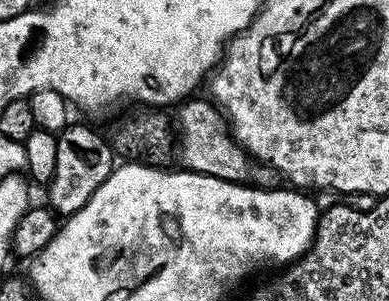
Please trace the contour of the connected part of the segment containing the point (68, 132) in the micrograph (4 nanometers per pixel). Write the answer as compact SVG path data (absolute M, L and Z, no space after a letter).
M70 124L56 134L56 139L57 158L53 178L47 183L47 205L54 214L68 215L83 208L87 199L113 174L115 156L110 142L85 125Z

